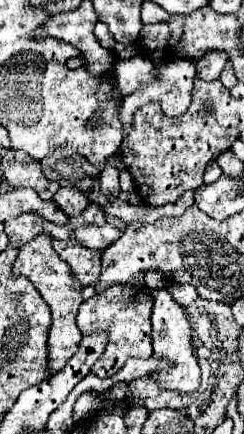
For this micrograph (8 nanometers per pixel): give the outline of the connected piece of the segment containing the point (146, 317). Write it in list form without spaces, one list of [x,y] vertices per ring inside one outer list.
[[[106,288],[104,292],[96,292],[90,300],[84,300],[78,312],[78,328],[82,334],[90,334],[94,330],[104,330],[110,334],[108,346],[100,360],[92,366],[92,372],[98,378],[114,376],[128,358],[150,358],[152,356],[152,336],[150,336],[150,312],[152,312],[152,296],[148,288]]]

